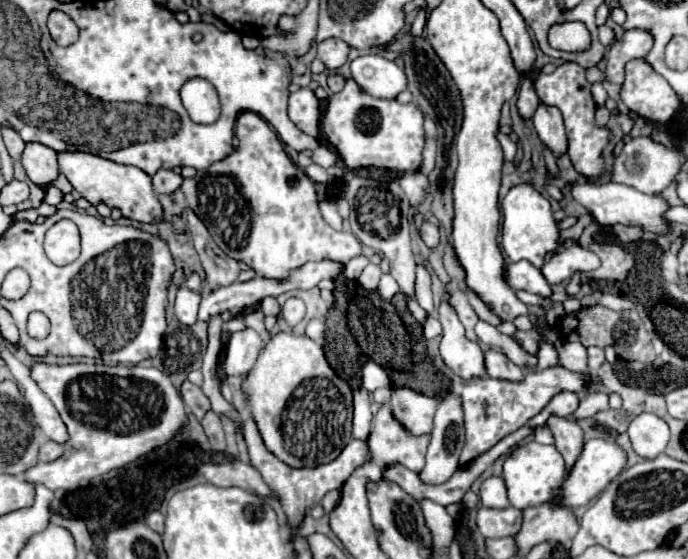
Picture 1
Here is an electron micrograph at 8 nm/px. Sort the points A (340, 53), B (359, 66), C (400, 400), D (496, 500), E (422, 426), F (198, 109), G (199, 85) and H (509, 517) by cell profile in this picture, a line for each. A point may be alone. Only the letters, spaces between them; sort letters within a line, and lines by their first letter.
A
B
C E
D
F G
H

